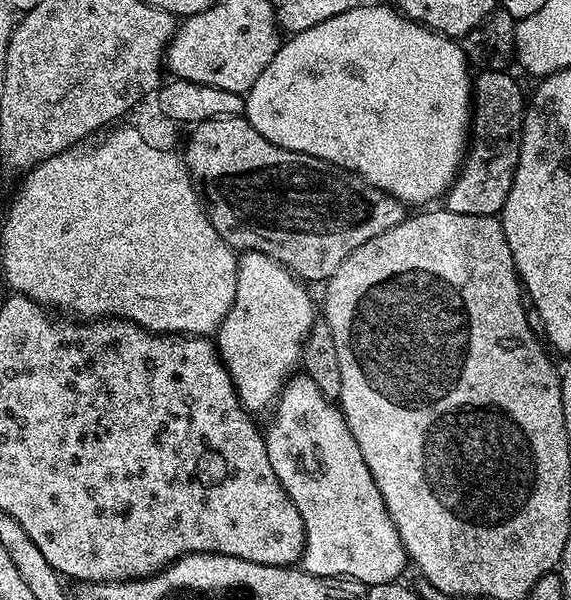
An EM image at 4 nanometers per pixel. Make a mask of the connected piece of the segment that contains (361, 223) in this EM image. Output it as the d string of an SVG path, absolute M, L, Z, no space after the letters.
M244 116L209 118L191 130L194 131L186 142L184 161L191 178L200 187L206 213L210 215L216 232L220 232L235 251L260 252L276 260L299 280L325 283L349 254L360 248L360 244L368 244L372 236L388 232L388 228L407 217L407 207L388 192L368 184L351 170L342 170L331 162L292 152L264 140Z

